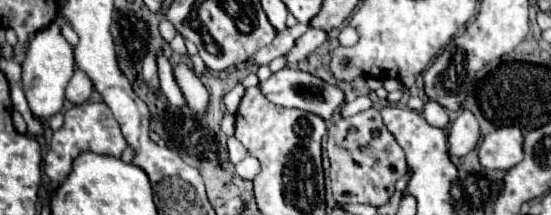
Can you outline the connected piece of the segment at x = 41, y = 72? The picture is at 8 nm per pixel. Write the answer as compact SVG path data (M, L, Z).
M52 21L48 29L40 29L28 45L26 59L22 63L22 89L26 93L28 105L36 117L50 117L62 109L64 89L74 73L74 57L72 45L64 39L58 21Z

